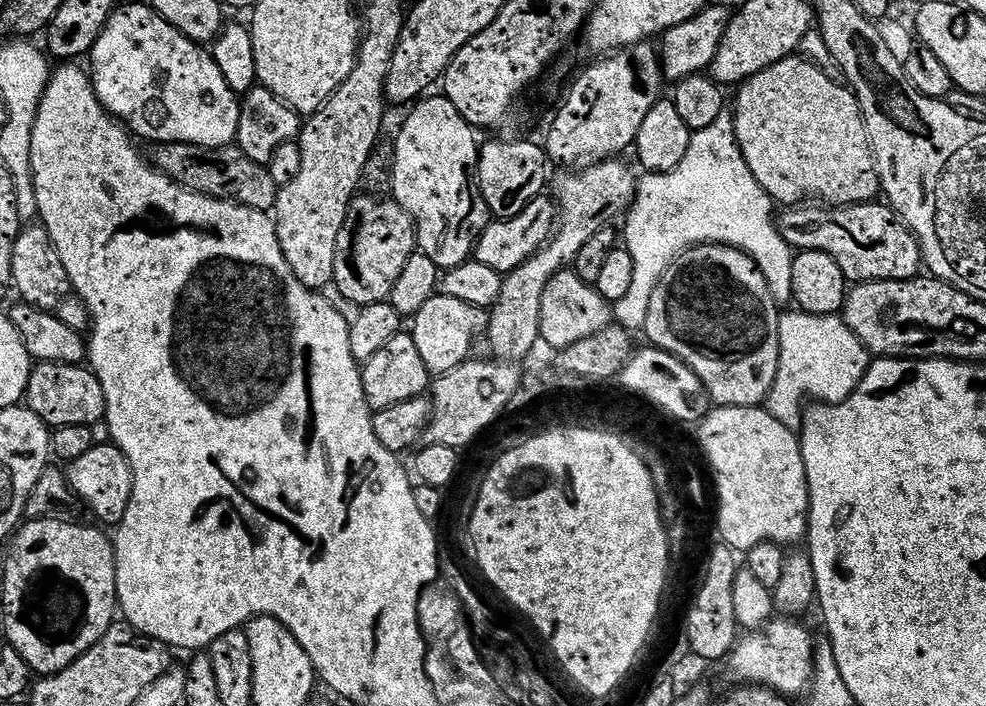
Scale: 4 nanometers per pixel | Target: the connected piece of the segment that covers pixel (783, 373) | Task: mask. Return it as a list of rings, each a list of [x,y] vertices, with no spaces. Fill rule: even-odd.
[[[803,311],[784,312],[780,318],[780,361],[778,362],[778,374],[774,378],[772,392],[766,401],[766,410],[778,422],[782,422],[787,428],[799,429],[800,407],[807,396],[813,396],[816,402],[824,406],[835,406],[849,400],[856,393],[856,387],[862,382],[862,378],[868,373],[870,353],[865,344],[846,327],[839,315],[829,314],[818,316],[805,314]]]

